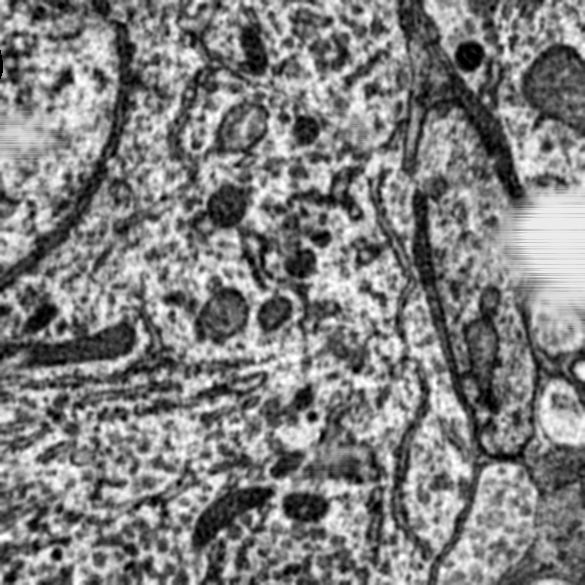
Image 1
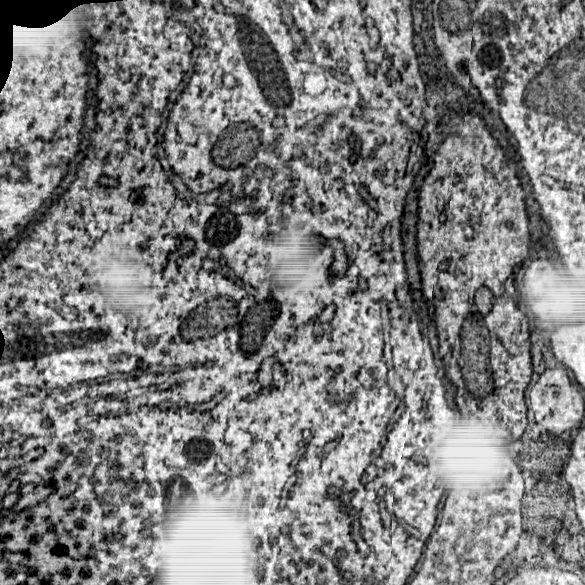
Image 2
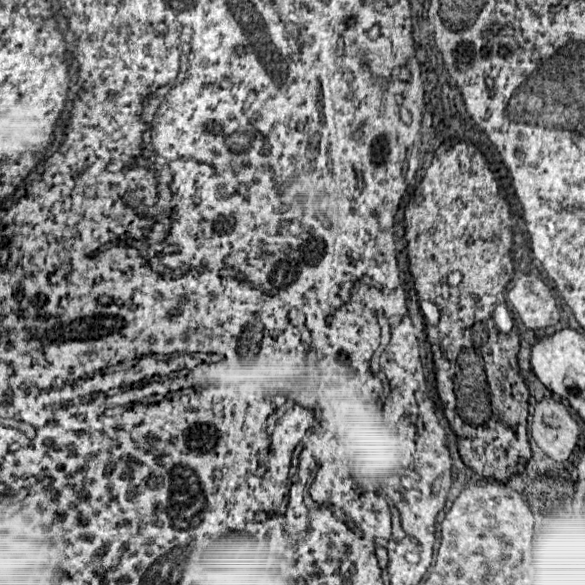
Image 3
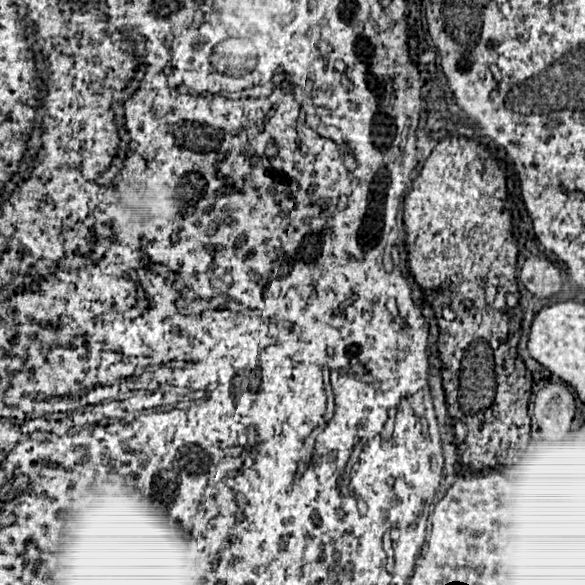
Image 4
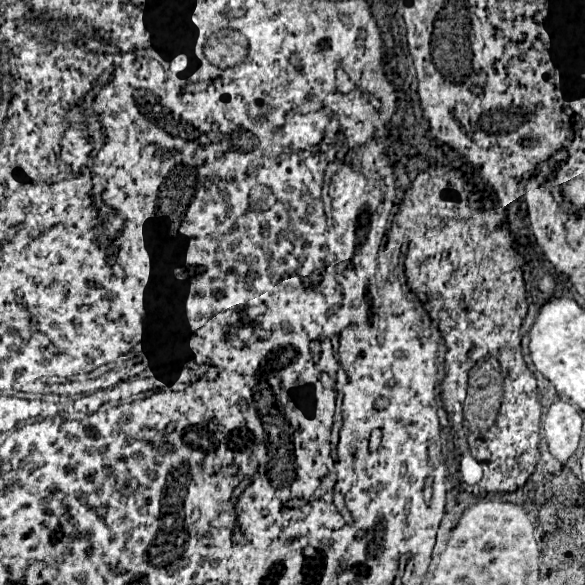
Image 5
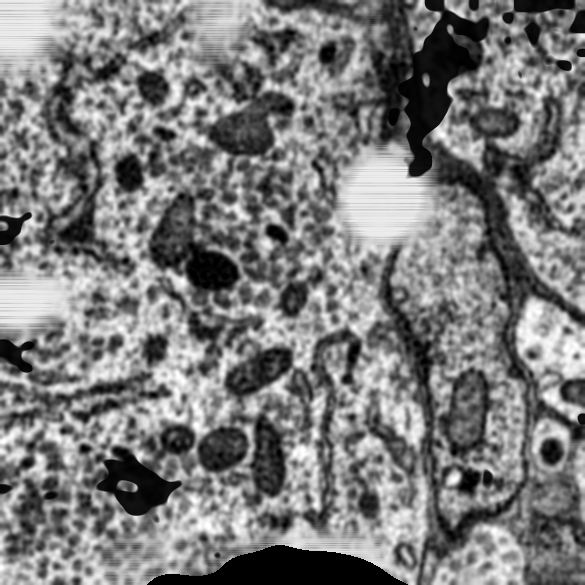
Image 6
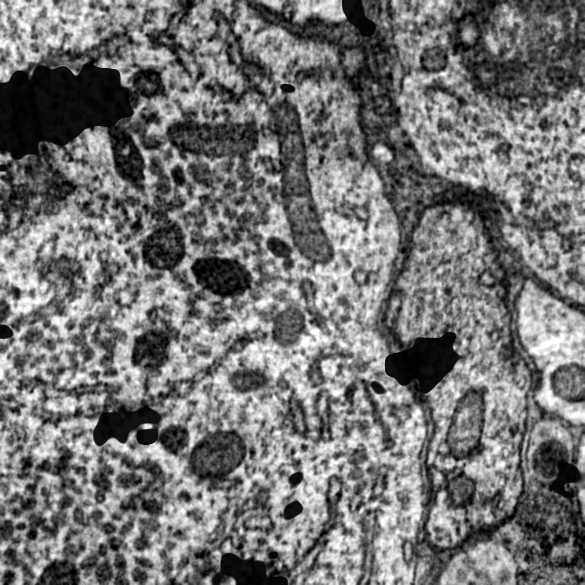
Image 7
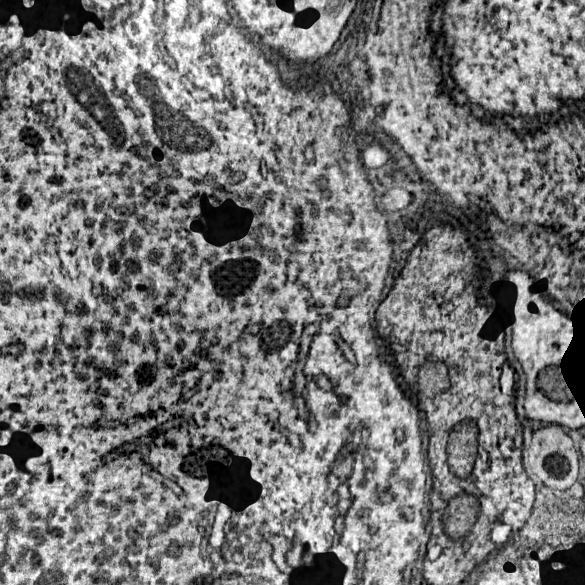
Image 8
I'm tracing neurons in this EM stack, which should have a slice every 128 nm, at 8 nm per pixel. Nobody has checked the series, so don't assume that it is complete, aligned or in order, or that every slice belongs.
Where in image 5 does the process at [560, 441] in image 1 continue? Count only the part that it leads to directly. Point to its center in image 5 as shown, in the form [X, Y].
[563, 426]

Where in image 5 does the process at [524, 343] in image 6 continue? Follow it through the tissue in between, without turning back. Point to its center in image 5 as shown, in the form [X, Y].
[583, 357]

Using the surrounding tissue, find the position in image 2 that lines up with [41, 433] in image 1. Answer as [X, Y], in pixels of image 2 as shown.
[28, 437]

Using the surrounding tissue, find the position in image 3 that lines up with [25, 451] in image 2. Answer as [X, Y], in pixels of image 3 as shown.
[22, 447]

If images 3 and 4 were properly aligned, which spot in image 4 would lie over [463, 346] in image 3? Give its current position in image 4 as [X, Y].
[472, 328]

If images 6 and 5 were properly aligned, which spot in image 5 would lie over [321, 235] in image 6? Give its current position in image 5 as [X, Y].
[309, 239]

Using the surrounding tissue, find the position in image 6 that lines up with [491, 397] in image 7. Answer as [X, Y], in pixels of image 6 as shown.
[489, 399]

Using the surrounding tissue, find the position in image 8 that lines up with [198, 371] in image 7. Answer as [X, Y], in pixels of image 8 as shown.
[191, 382]

